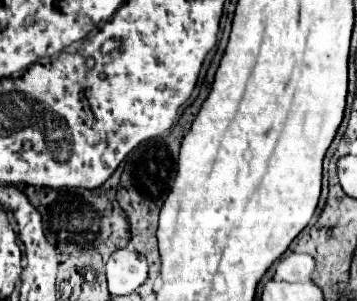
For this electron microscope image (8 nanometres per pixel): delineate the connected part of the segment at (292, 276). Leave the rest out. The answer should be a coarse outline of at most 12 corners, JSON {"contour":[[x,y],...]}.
{"contour":[[289,253],[277,261],[275,281],[311,279],[311,255]]}

